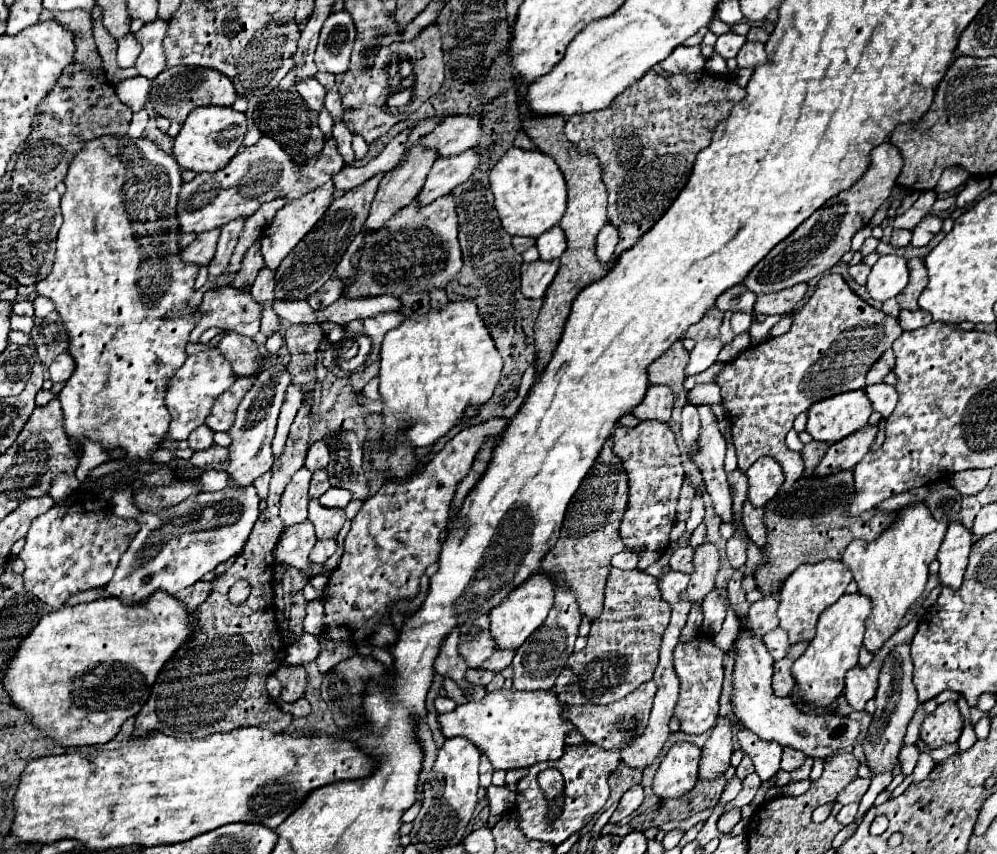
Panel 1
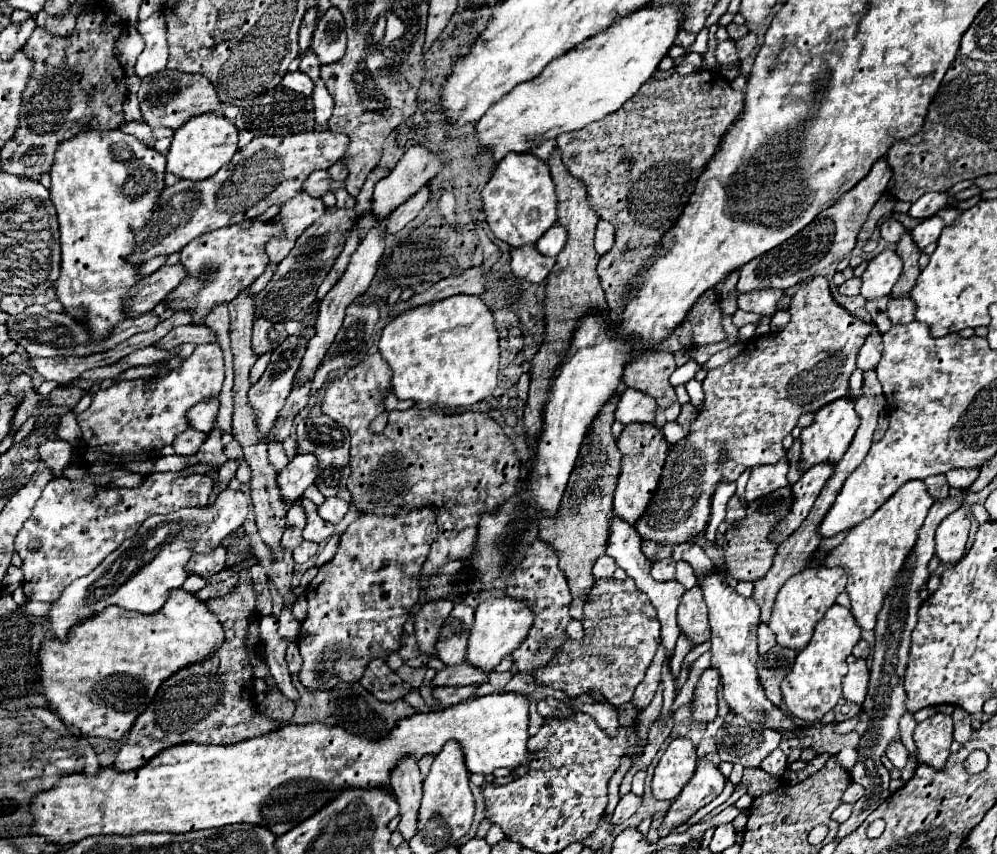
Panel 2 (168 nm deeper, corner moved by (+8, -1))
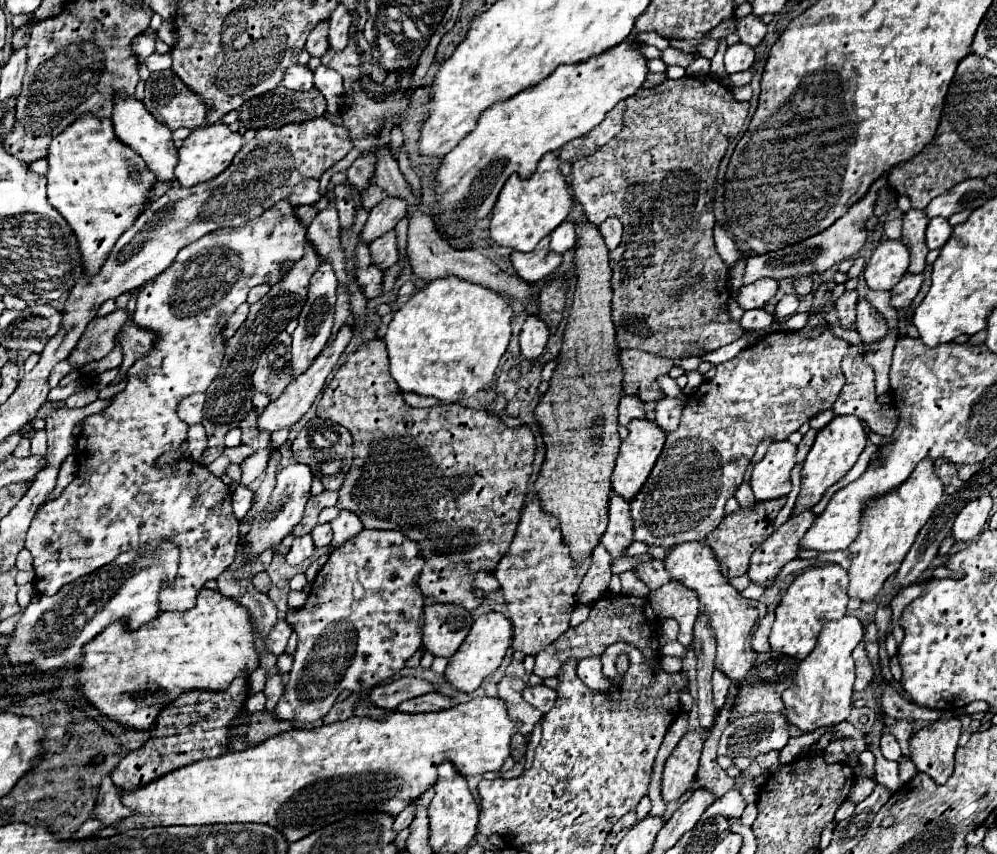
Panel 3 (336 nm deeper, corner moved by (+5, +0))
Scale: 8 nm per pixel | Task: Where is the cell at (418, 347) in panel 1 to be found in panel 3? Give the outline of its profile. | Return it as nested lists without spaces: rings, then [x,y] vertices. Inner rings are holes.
[[[443,276],[429,282],[417,294],[413,294],[407,304],[399,308],[383,340],[389,352],[391,376],[399,384],[401,392],[433,396],[445,404],[451,404],[467,396],[473,396],[479,390],[491,388],[491,380],[501,362],[501,356],[507,350],[509,338],[511,338],[511,306],[505,296],[485,286],[465,282],[457,276]]]

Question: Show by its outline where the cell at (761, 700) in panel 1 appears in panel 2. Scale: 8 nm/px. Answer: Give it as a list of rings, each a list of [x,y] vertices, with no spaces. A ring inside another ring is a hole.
[[[714,573],[710,579],[704,579],[700,581],[702,583],[702,589],[704,589],[704,601],[708,605],[708,617],[710,617],[710,629],[712,629],[712,667],[718,669],[720,673],[720,679],[722,679],[722,695],[724,695],[724,701],[726,705],[730,707],[732,713],[740,715],[742,719],[746,719],[748,723],[760,723],[768,729],[774,729],[778,733],[800,733],[800,729],[796,727],[796,723],[792,721],[792,717],[784,715],[776,705],[772,705],[766,695],[764,695],[764,687],[758,679],[758,669],[756,669],[756,663],[758,663],[758,651],[756,651],[756,627],[760,623],[760,617],[758,617],[758,605],[754,605],[754,601],[748,597],[740,597],[728,583],[728,579],[720,573]]]

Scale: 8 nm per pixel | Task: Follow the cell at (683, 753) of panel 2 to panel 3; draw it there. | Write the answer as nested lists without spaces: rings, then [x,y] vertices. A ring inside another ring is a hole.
[[[689,732],[679,740],[677,748],[667,758],[661,782],[661,796],[665,802],[679,800],[691,788],[697,774],[701,748],[703,748],[701,734]]]

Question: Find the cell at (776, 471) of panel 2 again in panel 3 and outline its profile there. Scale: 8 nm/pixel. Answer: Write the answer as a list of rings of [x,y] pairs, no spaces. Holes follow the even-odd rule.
[[[789,440],[773,442],[765,454],[765,458],[755,464],[751,476],[751,488],[755,500],[771,500],[781,498],[791,492],[791,470],[797,462],[795,458],[797,446]]]

